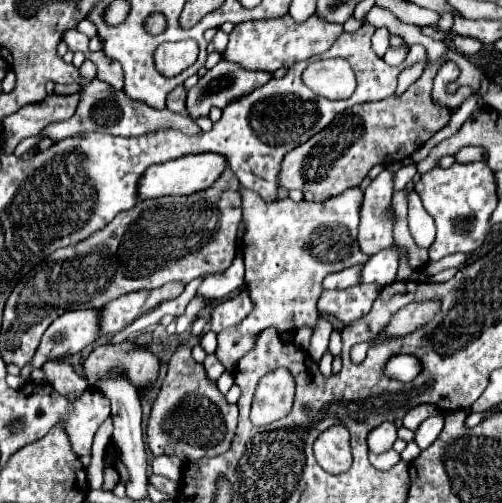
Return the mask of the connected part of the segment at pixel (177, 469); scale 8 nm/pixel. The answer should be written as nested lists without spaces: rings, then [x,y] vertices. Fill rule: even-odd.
[[[159,455],[153,461],[153,473],[155,475],[163,475],[167,479],[175,479],[181,481],[183,479],[183,467],[185,463],[181,459],[177,459],[175,455]]]

